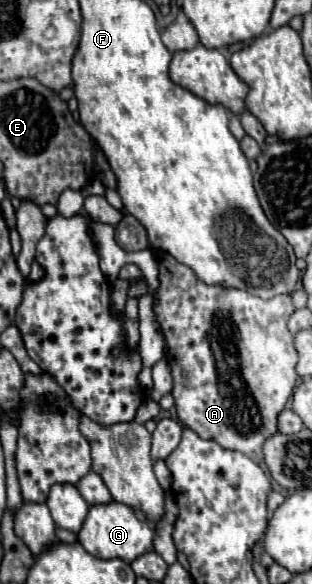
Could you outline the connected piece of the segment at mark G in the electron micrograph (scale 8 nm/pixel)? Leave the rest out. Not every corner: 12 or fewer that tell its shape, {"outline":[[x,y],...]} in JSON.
{"outline":[[91,505],[77,533],[87,553],[131,563],[153,529],[129,505]]}

